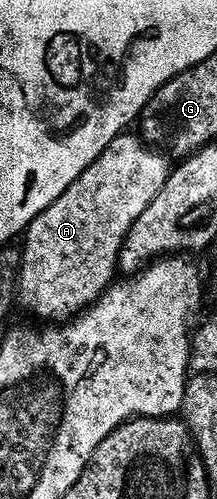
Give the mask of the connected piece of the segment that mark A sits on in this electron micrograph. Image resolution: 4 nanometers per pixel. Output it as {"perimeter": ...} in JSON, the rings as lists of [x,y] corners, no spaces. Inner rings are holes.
{"perimeter":[[[140,135],[116,136],[102,156],[50,208],[43,210],[43,214],[33,220],[23,236],[25,248],[21,252],[19,269],[19,300],[41,319],[38,321],[70,321],[74,316],[80,316],[90,304],[97,303],[101,293],[114,283],[121,262],[121,247],[139,214],[143,214],[143,210],[155,202],[159,190],[163,190],[171,171],[168,162]]]}

